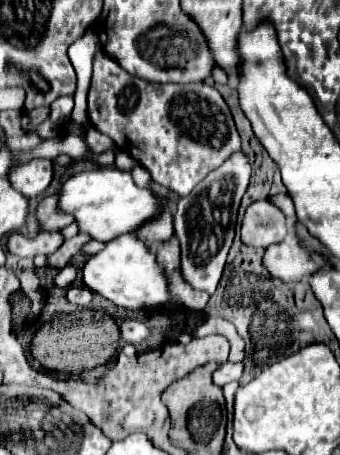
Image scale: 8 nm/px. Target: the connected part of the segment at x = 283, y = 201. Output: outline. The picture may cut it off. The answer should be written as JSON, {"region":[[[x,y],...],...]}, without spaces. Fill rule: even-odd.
{"region":[[[280,193],[275,196],[270,196],[268,200],[277,206],[285,214],[288,220],[296,218],[294,204],[288,194]]]}

